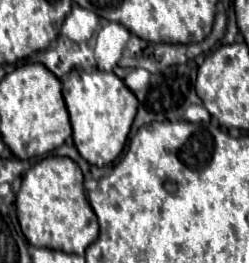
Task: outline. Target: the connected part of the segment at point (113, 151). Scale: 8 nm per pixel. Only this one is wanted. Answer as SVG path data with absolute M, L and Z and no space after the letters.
M72 71L62 81L62 95L70 113L74 145L78 153L94 167L104 167L124 151L132 121L136 117L138 99L114 73Z

